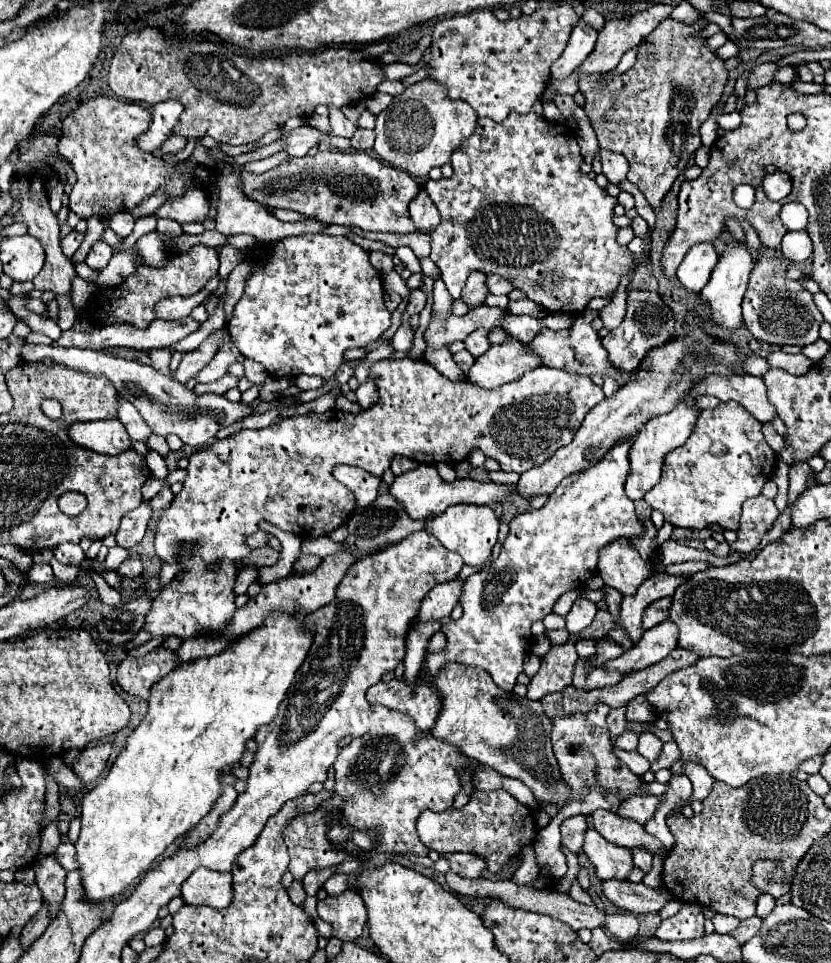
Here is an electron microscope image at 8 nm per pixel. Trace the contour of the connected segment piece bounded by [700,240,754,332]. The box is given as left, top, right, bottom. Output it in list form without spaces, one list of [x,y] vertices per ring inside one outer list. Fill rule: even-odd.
[[[734,240],[732,246],[728,246],[722,254],[720,254],[720,260],[716,264],[716,270],[712,272],[712,278],[710,282],[704,286],[704,290],[700,292],[700,298],[710,306],[712,310],[712,320],[718,322],[720,326],[724,326],[726,330],[736,330],[742,326],[742,298],[744,298],[744,292],[748,288],[748,276],[750,276],[750,270],[752,270],[754,262],[752,262],[752,254],[746,246],[746,240]]]

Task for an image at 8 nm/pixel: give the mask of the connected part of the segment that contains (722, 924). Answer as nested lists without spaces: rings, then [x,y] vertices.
[[[716,914],[716,916],[712,918],[712,922],[714,922],[718,934],[730,934],[730,932],[736,930],[736,926],[740,924],[740,920],[736,920],[736,918],[732,918],[732,916],[722,916],[722,914]]]

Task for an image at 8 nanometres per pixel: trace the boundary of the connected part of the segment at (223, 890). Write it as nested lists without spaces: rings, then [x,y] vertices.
[[[198,868],[182,884],[182,900],[192,906],[210,906],[216,910],[226,908],[232,902],[232,876]]]

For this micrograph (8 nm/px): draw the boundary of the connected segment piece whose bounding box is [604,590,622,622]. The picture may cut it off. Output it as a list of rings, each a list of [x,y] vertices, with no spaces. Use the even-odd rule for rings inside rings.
[[[610,590],[610,592],[604,596],[604,602],[608,604],[608,611],[614,616],[614,622],[618,620],[621,600],[622,595],[619,592],[614,592],[614,590]]]

